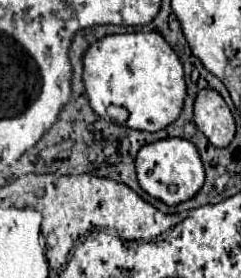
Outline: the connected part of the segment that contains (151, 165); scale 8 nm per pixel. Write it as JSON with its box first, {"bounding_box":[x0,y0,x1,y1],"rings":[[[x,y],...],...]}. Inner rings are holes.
{"bounding_box":[135,136,205,206],"rings":[[[177,136],[145,144],[135,158],[135,168],[137,168],[137,178],[139,178],[141,188],[145,192],[149,192],[153,198],[159,198],[169,206],[175,206],[179,202],[193,198],[205,182],[201,156],[199,156],[195,144],[185,140],[185,138],[177,138]],[[169,184],[175,184],[179,190],[175,194],[171,194],[167,190]]]}

